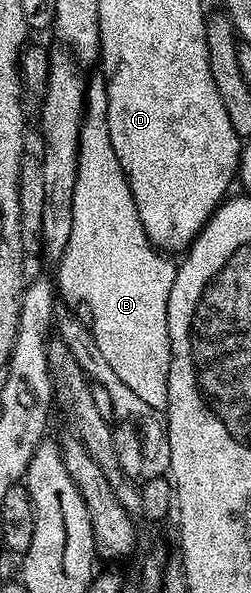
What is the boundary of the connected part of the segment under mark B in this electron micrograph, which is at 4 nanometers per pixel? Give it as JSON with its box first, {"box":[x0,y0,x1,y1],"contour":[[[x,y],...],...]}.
{"box":[57,77,177,409],"contour":[[[96,77],[85,87],[85,114],[83,128],[79,130],[77,185],[73,189],[73,233],[69,233],[69,245],[65,245],[65,253],[57,263],[57,287],[62,294],[64,291],[80,299],[91,310],[89,327],[94,332],[97,347],[114,372],[146,404],[160,409],[166,408],[169,397],[171,342],[167,328],[167,302],[177,270],[176,264],[171,264],[167,259],[170,258],[147,240],[141,217],[137,217],[137,205],[133,201],[129,181],[109,141],[107,80]]]}

